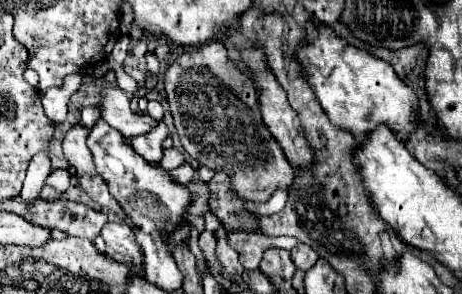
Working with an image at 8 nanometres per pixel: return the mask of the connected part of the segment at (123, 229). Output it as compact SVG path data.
M109 221L103 229L101 229L101 237L107 243L107 255L119 263L133 263L133 265L141 265L143 255L139 245L135 243L135 235L129 229L129 225L125 223L115 223Z

